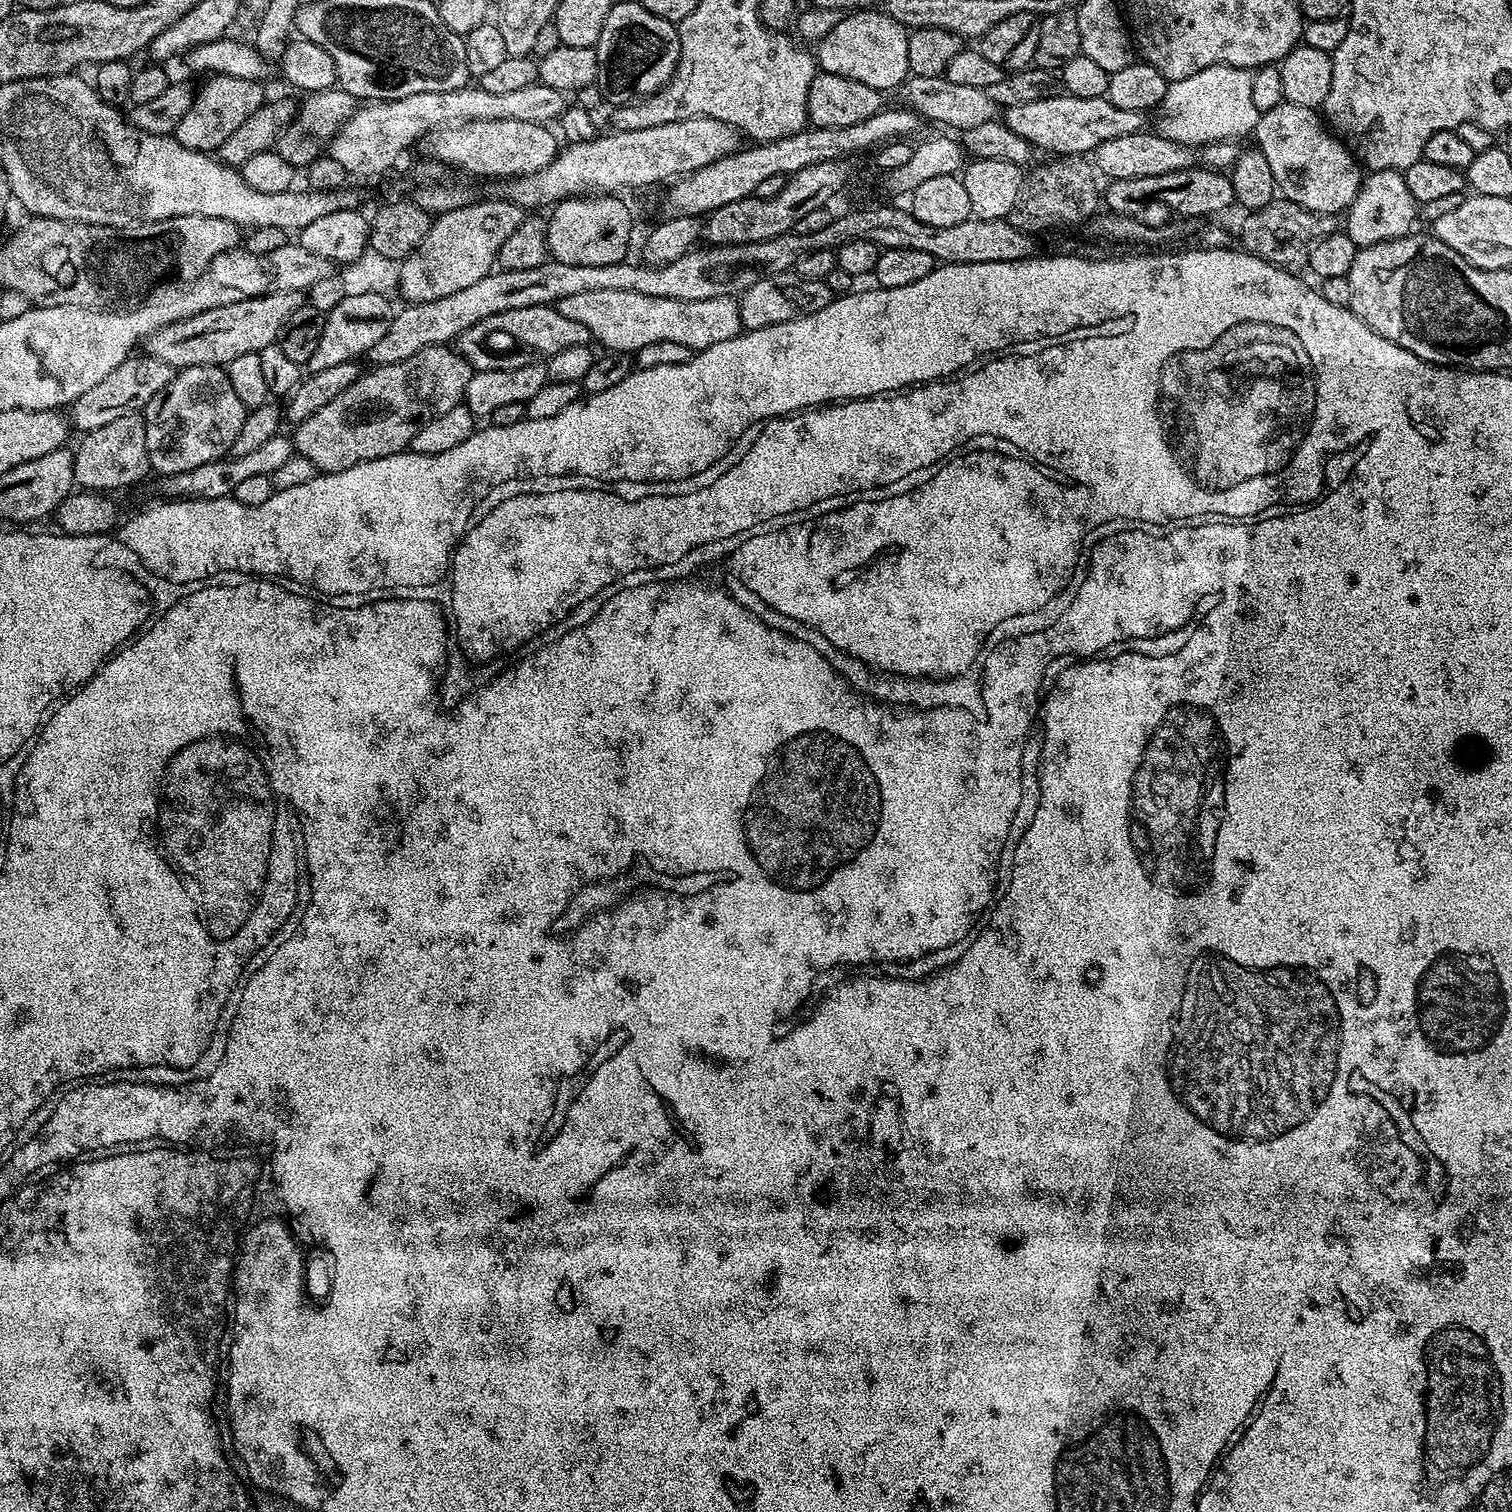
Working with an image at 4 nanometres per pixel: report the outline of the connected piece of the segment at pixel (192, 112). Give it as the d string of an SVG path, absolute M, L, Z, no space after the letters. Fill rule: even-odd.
M209 75L208 80L201 88L195 89L190 110L178 122L174 139L182 146L190 150L199 152L215 153L266 102L266 96L262 90L263 87L254 81L247 81L246 78L236 78L222 75Z

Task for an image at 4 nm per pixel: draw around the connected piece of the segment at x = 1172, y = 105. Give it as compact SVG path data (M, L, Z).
M1225 64L1210 66L1190 74L1190 78L1171 81L1159 113L1158 131L1170 142L1187 144L1199 150L1205 144L1223 140L1235 141L1235 136L1255 133L1261 110L1254 106L1251 93L1253 73L1246 68L1231 68Z

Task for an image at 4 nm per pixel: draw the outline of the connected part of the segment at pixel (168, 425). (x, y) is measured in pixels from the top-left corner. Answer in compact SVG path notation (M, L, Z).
M203 364L179 369L171 382L150 398L142 415L151 471L173 476L227 457L238 430L242 430L246 410L230 386L227 371L218 364Z

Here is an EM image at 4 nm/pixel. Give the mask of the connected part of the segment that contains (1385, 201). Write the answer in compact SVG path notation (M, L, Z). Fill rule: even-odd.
M1390 170L1369 171L1346 211L1346 231L1357 249L1409 235L1415 224L1418 224L1418 205L1414 194L1410 194L1403 175Z

